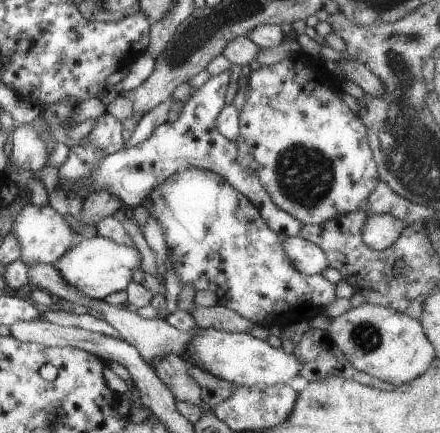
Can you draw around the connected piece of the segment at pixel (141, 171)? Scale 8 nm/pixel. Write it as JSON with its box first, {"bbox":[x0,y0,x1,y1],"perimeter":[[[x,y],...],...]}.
{"bbox":[58,70,301,237],"perimeter":[[[226,70],[224,73],[210,77],[192,97],[188,98],[178,119],[173,122],[165,121],[156,127],[144,142],[135,146],[128,145],[116,153],[108,154],[104,157],[104,161],[100,161],[96,171],[92,171],[86,177],[86,181],[78,181],[74,185],[62,185],[62,179],[58,176],[58,189],[62,189],[64,193],[76,193],[83,200],[94,191],[106,189],[112,195],[116,195],[120,201],[124,201],[131,211],[144,203],[144,199],[158,185],[162,185],[163,181],[176,173],[186,171],[188,167],[196,167],[196,169],[204,169],[204,171],[211,171],[224,177],[232,185],[232,189],[248,197],[248,201],[252,201],[252,205],[256,206],[258,213],[262,215],[266,220],[266,225],[271,227],[274,233],[279,233],[282,237],[298,236],[301,223],[289,213],[276,207],[268,191],[260,183],[256,171],[252,172],[241,165],[237,159],[236,145],[233,141],[226,139],[216,127],[216,117],[226,105],[225,96],[226,89],[230,85],[230,74],[231,70]]]}

